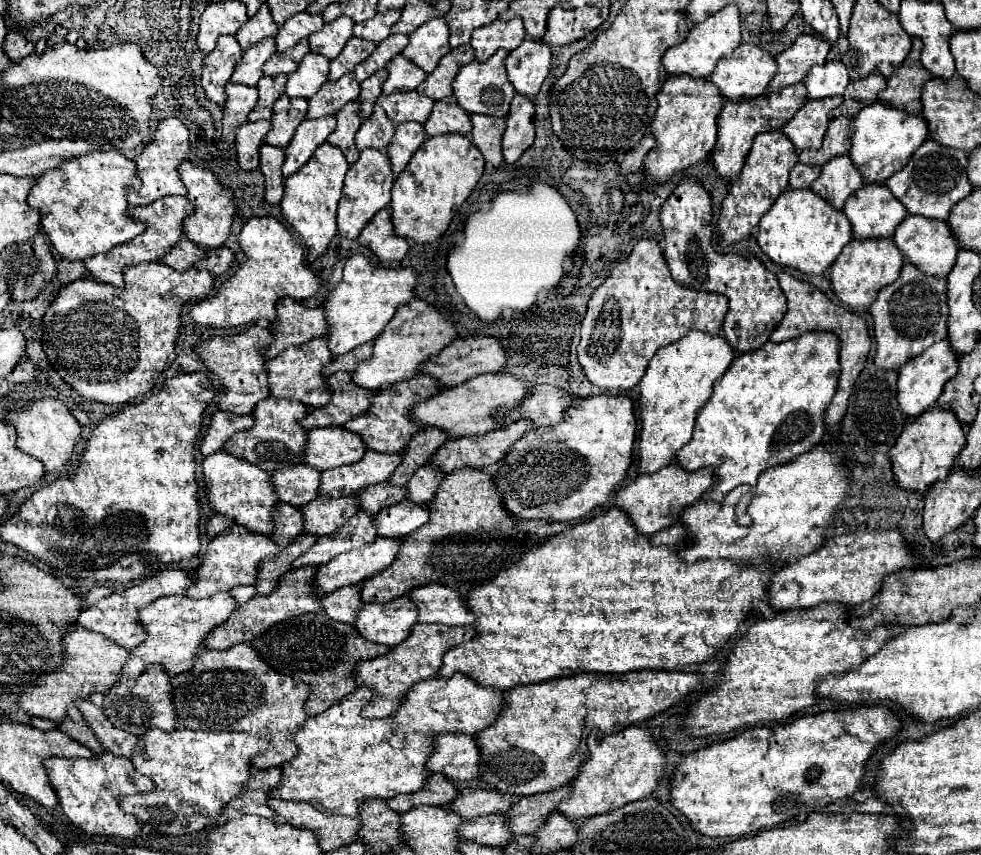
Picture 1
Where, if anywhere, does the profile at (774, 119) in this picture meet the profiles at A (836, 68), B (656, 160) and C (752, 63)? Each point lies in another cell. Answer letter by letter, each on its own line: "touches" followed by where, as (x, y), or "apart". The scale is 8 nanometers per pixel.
A: touches (805, 91)
B: touches (717, 129)
C: touches (747, 100)

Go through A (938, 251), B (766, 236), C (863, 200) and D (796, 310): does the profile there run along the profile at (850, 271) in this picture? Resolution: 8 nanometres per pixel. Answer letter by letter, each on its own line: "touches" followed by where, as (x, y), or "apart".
A: touches (898, 249)
B: touches (838, 255)
C: touches (871, 239)
D: touches (847, 307)

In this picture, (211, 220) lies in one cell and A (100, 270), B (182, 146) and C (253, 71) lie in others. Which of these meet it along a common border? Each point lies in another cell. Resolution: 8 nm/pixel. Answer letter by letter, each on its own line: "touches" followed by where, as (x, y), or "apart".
A: touches (187, 215)
B: touches (179, 177)
C: apart

